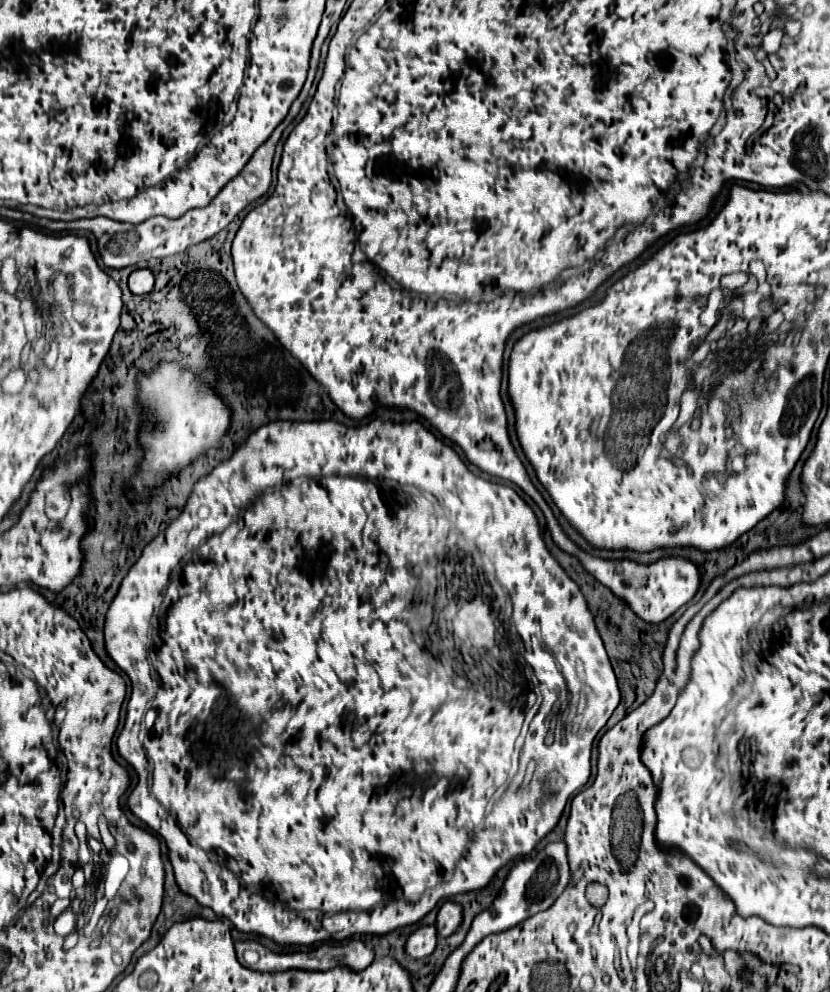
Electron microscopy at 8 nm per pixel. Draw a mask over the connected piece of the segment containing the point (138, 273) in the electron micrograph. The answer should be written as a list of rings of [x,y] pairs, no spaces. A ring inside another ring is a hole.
[[[144,268],[144,270],[134,270],[130,274],[130,280],[128,280],[128,286],[132,290],[132,294],[148,294],[152,288],[154,288],[154,274]]]

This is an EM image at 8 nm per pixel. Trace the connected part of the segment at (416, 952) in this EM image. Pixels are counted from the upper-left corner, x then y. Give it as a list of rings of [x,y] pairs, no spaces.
[[[434,924],[420,926],[416,932],[410,934],[410,938],[406,942],[406,952],[412,958],[426,958],[426,956],[430,956],[434,952],[436,942],[438,942],[436,926]]]

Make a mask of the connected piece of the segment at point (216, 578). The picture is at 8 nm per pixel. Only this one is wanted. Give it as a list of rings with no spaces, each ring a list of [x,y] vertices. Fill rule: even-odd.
[[[376,418],[376,420],[372,420],[372,422],[368,422],[368,424],[364,424],[364,426],[344,426],[344,424],[338,424],[338,422],[336,422],[336,421],[334,421],[334,420],[316,420],[316,422],[315,422],[315,421],[314,421],[314,420],[312,420],[312,421],[286,421],[286,420],[284,420],[284,422],[270,422],[270,424],[264,424],[264,426],[262,426],[262,428],[258,428],[258,430],[256,430],[256,432],[254,432],[254,434],[252,434],[252,436],[250,436],[250,438],[248,438],[248,440],[246,440],[246,442],[244,442],[244,444],[242,444],[242,446],[240,446],[240,448],[238,448],[238,450],[236,450],[236,452],[234,452],[234,454],[232,454],[232,458],[230,458],[230,460],[226,460],[226,462],[222,462],[222,464],[218,464],[218,466],[216,466],[216,468],[214,468],[214,470],[212,470],[212,472],[210,472],[210,474],[208,474],[208,476],[204,476],[204,480],[200,480],[200,482],[198,482],[198,484],[196,484],[196,486],[194,486],[194,490],[192,490],[192,494],[190,494],[190,500],[188,500],[188,504],[186,504],[186,508],[184,508],[184,512],[182,512],[182,514],[180,514],[180,518],[178,518],[178,520],[174,520],[174,522],[172,522],[172,524],[170,524],[170,526],[168,526],[168,528],[166,528],[166,530],[164,530],[164,532],[162,532],[162,534],[160,534],[160,536],[156,536],[156,538],[154,538],[154,540],[152,540],[152,542],[150,542],[150,544],[148,544],[148,546],[146,546],[146,548],[144,548],[144,552],[142,552],[142,556],[140,556],[140,560],[138,560],[138,562],[136,562],[136,566],[132,566],[132,570],[130,570],[130,574],[128,574],[128,578],[124,578],[124,582],[122,582],[122,586],[120,586],[120,590],[118,590],[118,594],[116,594],[116,598],[114,598],[114,602],[112,602],[112,606],[110,606],[110,610],[108,610],[108,614],[106,614],[106,619],[105,619],[105,624],[104,624],[104,640],[105,640],[105,648],[106,648],[106,650],[108,650],[108,654],[110,654],[110,656],[112,656],[112,660],[114,660],[114,662],[116,662],[116,664],[118,664],[118,666],[120,666],[120,668],[122,668],[122,670],[124,670],[124,672],[126,672],[126,674],[128,674],[128,676],[130,676],[130,680],[132,680],[132,694],[130,694],[130,700],[128,700],[128,706],[126,706],[126,720],[124,720],[124,726],[122,726],[122,732],[120,732],[120,736],[118,736],[118,742],[116,742],[116,744],[118,744],[118,752],[120,752],[120,754],[122,754],[122,756],[124,756],[124,758],[126,758],[126,760],[128,760],[128,762],[130,762],[130,764],[132,764],[132,768],[136,768],[136,772],[138,772],[138,784],[136,784],[136,788],[134,788],[134,790],[132,790],[132,794],[130,794],[130,796],[128,796],[128,806],[130,806],[130,810],[132,810],[132,814],[134,814],[134,816],[136,816],[136,818],[140,818],[140,820],[142,820],[142,822],[144,822],[144,824],[146,824],[146,826],[148,826],[148,828],[152,828],[152,830],[154,830],[154,832],[156,832],[156,834],[160,834],[160,836],[162,836],[162,838],[164,838],[164,842],[166,842],[166,846],[168,846],[168,852],[170,852],[170,862],[172,862],[172,866],[174,866],[174,876],[176,876],[176,882],[178,882],[178,886],[180,886],[180,890],[182,890],[182,892],[186,892],[186,894],[190,894],[190,896],[194,896],[194,898],[196,898],[196,900],[198,900],[198,902],[200,902],[200,904],[202,904],[202,906],[208,906],[208,908],[212,908],[212,910],[214,910],[214,912],[216,912],[216,914],[218,914],[218,916],[224,916],[224,918],[228,918],[228,920],[230,920],[230,922],[232,922],[232,924],[234,924],[234,926],[236,926],[236,928],[238,928],[238,930],[240,930],[240,932],[256,932],[256,934],[262,934],[262,936],[266,936],[266,938],[270,938],[270,940],[274,940],[274,942],[278,942],[278,944],[304,944],[304,946],[310,946],[310,944],[316,944],[316,942],[326,942],[326,940],[344,940],[344,938],[350,938],[350,936],[352,936],[352,934],[388,934],[388,932],[392,932],[392,930],[396,930],[396,928],[402,928],[402,926],[408,926],[408,924],[414,924],[414,922],[418,922],[418,920],[420,920],[420,918],[424,918],[424,916],[426,916],[426,914],[428,914],[428,912],[430,912],[430,910],[432,910],[432,908],[434,908],[434,906],[436,906],[436,904],[438,904],[438,900],[442,900],[442,896],[452,896],[452,894],[458,894],[458,892],[466,892],[466,890],[480,890],[480,888],[484,888],[484,886],[486,886],[486,884],[488,884],[488,882],[490,882],[490,880],[492,880],[492,878],[494,878],[494,874],[496,874],[496,872],[498,872],[498,870],[500,870],[500,868],[502,868],[502,866],[506,866],[506,864],[508,864],[508,862],[512,862],[512,860],[514,860],[514,858],[518,858],[518,856],[522,856],[522,854],[530,854],[530,852],[532,852],[532,850],[534,850],[534,846],[536,846],[536,844],[538,844],[538,842],[540,842],[540,840],[542,840],[542,838],[544,838],[544,836],[546,836],[546,834],[548,834],[548,832],[550,832],[550,830],[552,830],[552,828],[554,828],[554,826],[556,826],[556,824],[558,824],[558,820],[560,820],[560,816],[562,816],[562,812],[564,812],[564,806],[566,806],[566,802],[568,802],[568,798],[570,798],[570,796],[572,796],[572,794],[574,794],[574,792],[578,792],[578,790],[580,790],[580,788],[582,788],[582,786],[584,786],[584,784],[586,784],[586,782],[588,782],[588,778],[590,778],[590,756],[592,756],[592,742],[594,742],[594,738],[596,738],[596,734],[598,734],[598,732],[600,732],[600,730],[602,730],[602,728],[604,728],[604,726],[606,726],[606,722],[608,722],[608,718],[610,718],[610,716],[612,716],[612,712],[614,712],[614,710],[616,710],[616,706],[618,706],[618,704],[620,704],[620,690],[618,690],[618,682],[616,682],[616,676],[614,676],[614,670],[612,670],[612,664],[610,664],[610,660],[608,660],[608,654],[606,654],[606,650],[604,650],[604,644],[602,644],[602,640],[600,640],[600,634],[598,634],[598,630],[596,630],[596,626],[594,626],[594,618],[592,618],[592,614],[590,614],[590,610],[588,610],[588,606],[586,606],[586,600],[584,600],[584,596],[582,596],[582,590],[580,590],[580,588],[578,588],[578,586],[576,586],[576,582],[572,582],[572,580],[570,580],[570,578],[568,578],[568,574],[566,574],[566,572],[564,572],[564,570],[562,570],[562,566],[560,566],[560,564],[558,564],[558,562],[556,562],[556,560],[554,560],[554,558],[552,558],[552,554],[550,554],[550,552],[548,552],[548,548],[546,548],[546,544],[544,544],[544,540],[542,540],[542,534],[540,534],[540,526],[538,526],[538,520],[536,520],[536,516],[534,516],[534,512],[532,512],[532,508],[530,508],[530,506],[528,506],[528,504],[526,504],[526,502],[524,502],[524,500],[522,500],[522,498],[520,498],[520,496],[518,496],[518,494],[516,494],[516,492],[514,492],[514,490],[512,490],[512,488],[510,488],[510,486],[504,486],[504,484],[494,484],[494,482],[488,482],[488,480],[484,480],[484,478],[480,478],[480,476],[476,476],[476,474],[472,474],[472,472],[470,472],[470,470],[468,470],[468,468],[466,468],[466,464],[464,464],[464,462],[462,462],[462,460],[460,460],[460,456],[458,456],[458,454],[456,454],[456,452],[454,452],[454,450],[452,450],[452,448],[450,448],[450,446],[446,446],[446,444],[444,444],[444,442],[440,442],[440,440],[438,440],[438,438],[436,438],[436,436],[434,436],[434,434],[432,434],[432,432],[428,432],[428,430],[426,430],[426,428],[424,428],[424,426],[422,426],[422,424],[418,424],[418,422],[412,422],[412,424],[406,424],[406,426],[400,426],[400,424],[392,424],[392,422],[384,422],[384,420],[380,420],[380,418]],[[446,618],[452,618],[452,622],[450,622],[450,624],[446,624],[446,622],[442,622],[442,620],[446,620]],[[534,672],[536,672],[536,678],[538,678],[538,682],[540,682],[540,692],[542,692],[542,704],[540,704],[540,708],[538,708],[538,712],[536,712],[536,716],[534,716],[534,720],[532,720],[532,724],[530,724],[530,732],[528,732],[528,736],[530,736],[530,738],[526,738],[526,742],[524,742],[524,746],[522,746],[522,752],[520,752],[520,772],[518,772],[518,774],[516,774],[516,776],[514,776],[514,782],[518,782],[518,784],[522,784],[522,782],[530,782],[530,790],[526,790],[526,788],[520,788],[520,790],[518,790],[518,792],[514,792],[514,794],[504,794],[504,796],[502,796],[502,798],[500,798],[500,800],[496,800],[496,802],[494,802],[494,806],[492,806],[492,810],[490,810],[490,812],[488,812],[488,814],[486,814],[486,804],[488,804],[488,802],[490,802],[490,798],[492,798],[492,794],[494,794],[494,790],[496,790],[496,788],[498,788],[498,786],[500,786],[500,782],[506,782],[506,776],[508,776],[508,770],[510,770],[510,760],[512,760],[512,752],[514,752],[514,742],[516,742],[516,738],[518,738],[518,734],[520,734],[520,728],[522,728],[522,722],[524,722],[524,716],[526,716],[526,710],[528,710],[528,708],[530,708],[530,706],[532,706],[532,704],[534,704],[534,702],[536,702],[536,692],[534,692],[534,684],[532,684],[532,678],[534,678]],[[144,710],[148,710],[148,712],[146,712],[146,722],[144,722],[144,732],[142,732],[142,746],[144,746],[144,750],[142,750],[142,746],[140,746],[140,742],[138,742],[138,744],[136,744],[136,736],[138,736],[138,738],[140,738],[140,734],[136,734],[136,732],[140,732],[140,722],[142,722],[142,718],[144,718]],[[148,766],[150,766],[150,776],[152,776],[152,786],[150,786],[150,792],[152,792],[152,800],[154,800],[154,802],[148,802]],[[472,870],[482,870],[482,880],[480,880],[480,876],[478,876],[478,874],[476,874],[476,872],[472,872]]]

